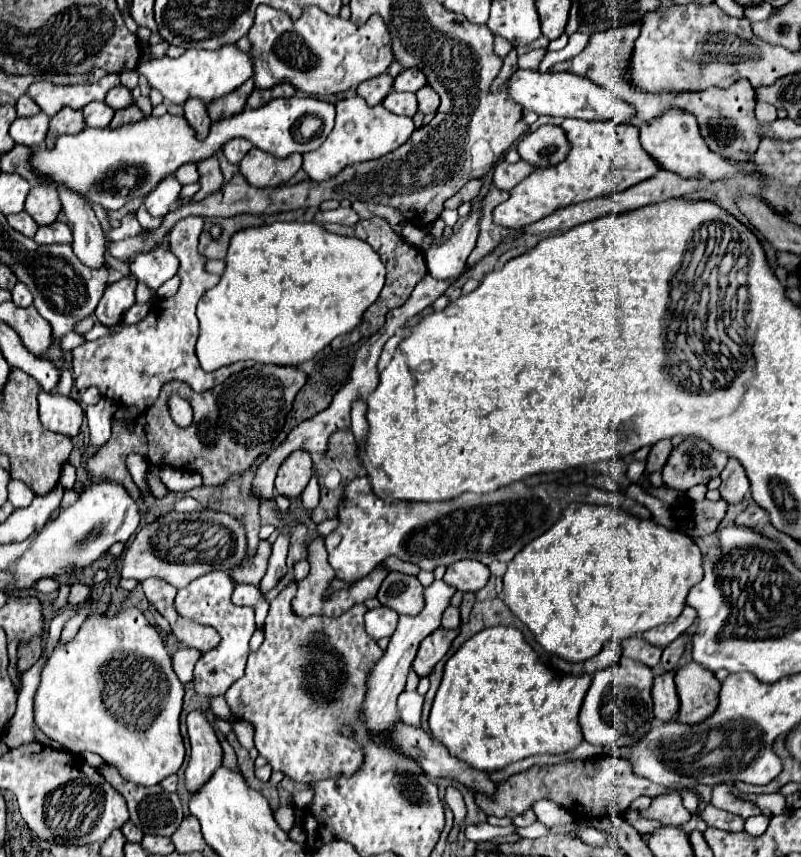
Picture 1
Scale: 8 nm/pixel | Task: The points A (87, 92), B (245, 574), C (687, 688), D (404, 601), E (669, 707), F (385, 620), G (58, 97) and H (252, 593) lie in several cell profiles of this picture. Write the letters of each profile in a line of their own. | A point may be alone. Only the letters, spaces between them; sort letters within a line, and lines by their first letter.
A G
B
C
D
E
F
H

